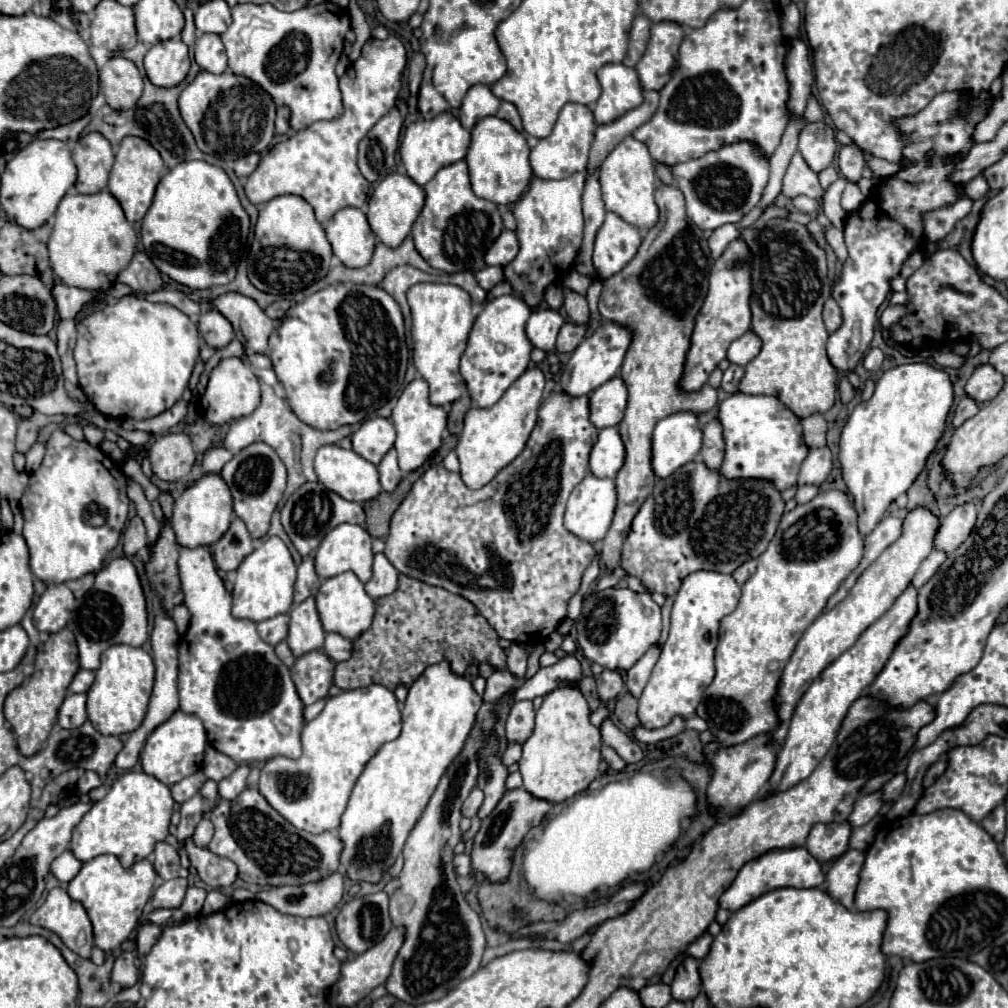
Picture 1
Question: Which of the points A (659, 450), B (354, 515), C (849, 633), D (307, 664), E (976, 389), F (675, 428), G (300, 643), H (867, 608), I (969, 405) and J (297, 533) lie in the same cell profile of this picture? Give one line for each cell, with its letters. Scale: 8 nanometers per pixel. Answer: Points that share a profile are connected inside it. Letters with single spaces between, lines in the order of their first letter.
A F
B J
C H
D
E
G
I

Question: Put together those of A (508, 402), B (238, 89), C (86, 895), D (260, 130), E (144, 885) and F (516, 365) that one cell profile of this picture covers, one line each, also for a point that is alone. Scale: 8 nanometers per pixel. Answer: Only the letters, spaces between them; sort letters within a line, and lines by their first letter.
A
B D
C E
F

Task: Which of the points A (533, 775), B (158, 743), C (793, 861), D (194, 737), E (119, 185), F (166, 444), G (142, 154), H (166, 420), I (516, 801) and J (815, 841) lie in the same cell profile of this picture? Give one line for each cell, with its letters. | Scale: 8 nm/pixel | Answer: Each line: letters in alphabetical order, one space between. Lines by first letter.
A
B D
C
E G
F
H
I
J

